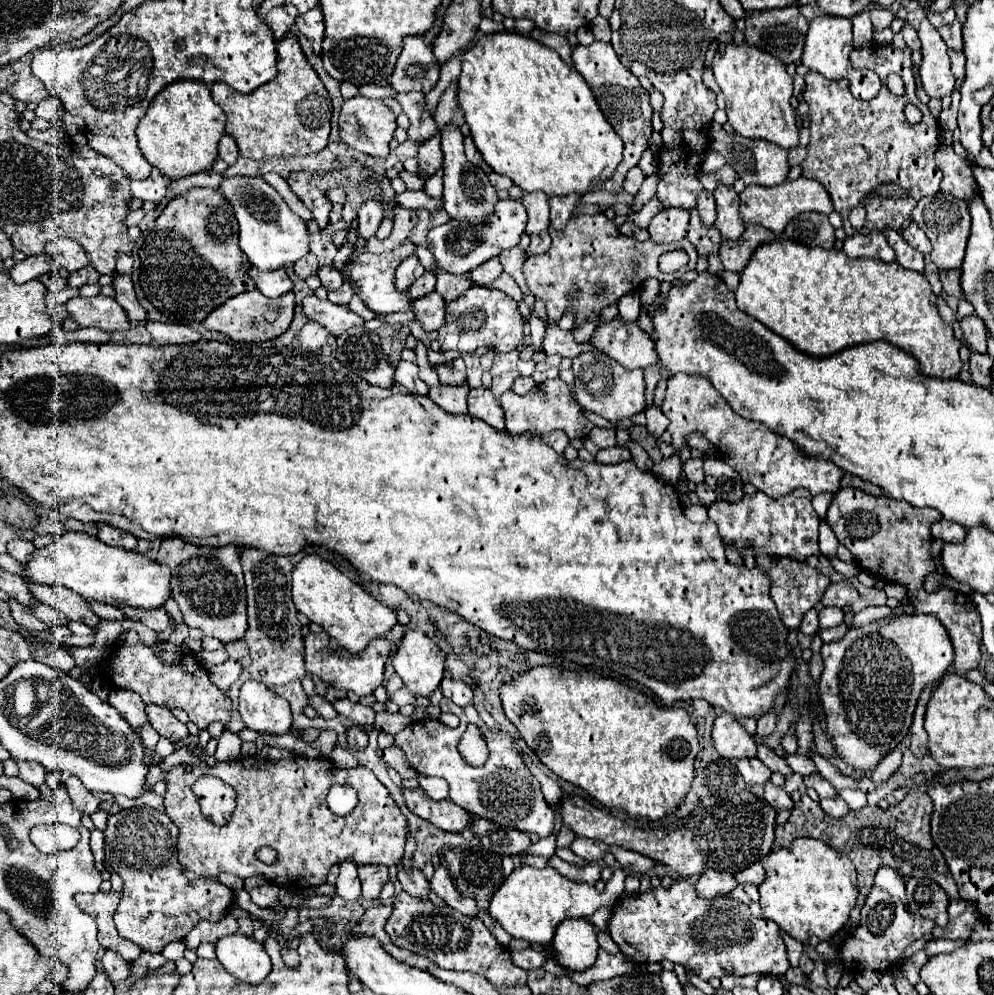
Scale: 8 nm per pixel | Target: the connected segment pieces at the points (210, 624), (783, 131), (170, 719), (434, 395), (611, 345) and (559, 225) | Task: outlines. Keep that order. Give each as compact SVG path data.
M174 536L162 540L156 562L170 566L170 594L190 628L198 628L204 636L214 636L224 644L230 640L240 640L244 636L248 624L246 592L236 546L198 548Z
M728 44L722 56L714 56L712 70L726 96L728 122L736 134L754 140L768 140L786 150L798 146L798 128L794 108L790 106L792 76L786 72L786 66L780 60L774 60L770 54L758 48L750 48L748 44Z
M148 704L148 706L146 706L146 716L148 716L150 726L152 726L160 736L168 738L172 744L176 744L176 742L188 738L188 728L186 728L186 724L178 722L168 708Z
M436 386L430 388L428 396L448 414L466 414L468 386Z
M614 318L612 322L600 324L596 334L590 340L592 346L618 360L626 370L646 368L658 362L654 342L646 332L640 330L638 322L620 322Z
M552 196L548 200L550 204L550 226L554 230L562 230L568 224L568 218L572 216L572 208L578 204L580 196Z

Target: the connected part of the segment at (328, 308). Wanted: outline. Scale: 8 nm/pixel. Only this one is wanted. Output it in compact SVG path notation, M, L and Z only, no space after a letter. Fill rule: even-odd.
M314 294L302 300L302 308L308 320L318 322L334 336L342 336L348 328L364 324L364 320L358 314L350 312L348 306L338 306L330 300L320 300Z

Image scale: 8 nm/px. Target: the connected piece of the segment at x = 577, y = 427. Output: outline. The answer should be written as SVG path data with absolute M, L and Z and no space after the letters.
M560 378L536 384L526 396L518 396L512 390L508 390L508 392L502 394L500 402L502 402L502 408L504 408L506 430L512 436L526 434L526 432L548 434L552 430L562 430L570 440L574 440L574 438L584 440L590 434L590 430L594 428L594 424L582 414L576 400L572 398L568 384L564 380L560 380Z

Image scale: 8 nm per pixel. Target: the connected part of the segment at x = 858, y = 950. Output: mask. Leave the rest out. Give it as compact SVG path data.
M882 866L876 872L874 886L866 898L866 904L862 906L860 926L842 944L840 950L842 962L852 974L858 974L862 970L886 972L898 962L902 950L906 950L914 940L928 934L932 928L934 928L932 920L908 912L904 880L898 876L898 872L894 872L890 866Z

